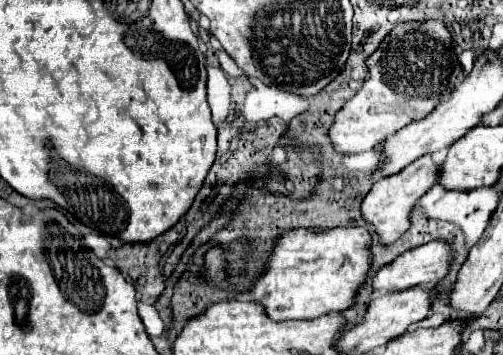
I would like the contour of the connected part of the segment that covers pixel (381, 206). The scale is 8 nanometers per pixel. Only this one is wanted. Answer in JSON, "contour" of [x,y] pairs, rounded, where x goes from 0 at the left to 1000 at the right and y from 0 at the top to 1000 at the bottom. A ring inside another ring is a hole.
{"contour":[[[839,437],[811,470],[803,470],[795,487],[783,487],[775,499],[763,499],[748,510],[736,532],[736,544],[720,566],[720,606],[728,623],[736,623],[748,639],[748,656],[755,662],[759,685],[783,685],[799,656],[815,639],[815,611],[827,566],[871,515],[875,504],[875,465],[859,454],[855,437]]]}

